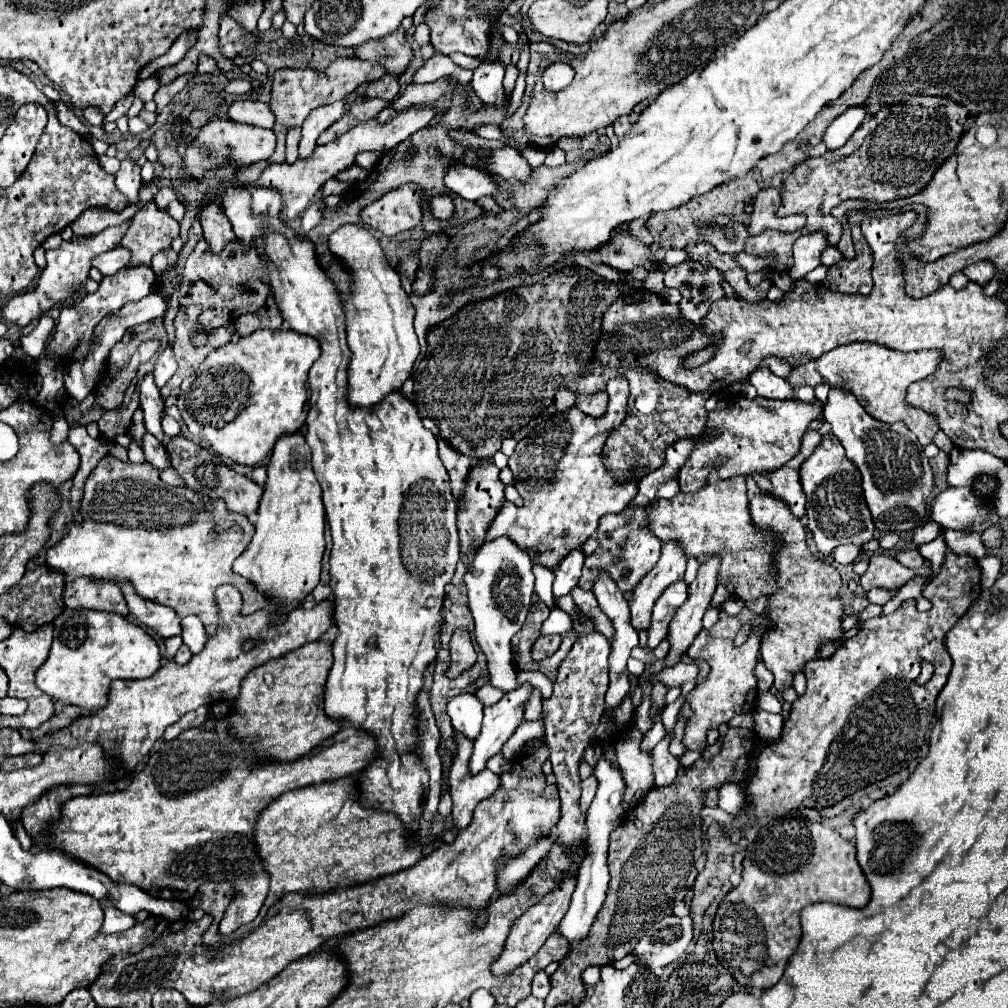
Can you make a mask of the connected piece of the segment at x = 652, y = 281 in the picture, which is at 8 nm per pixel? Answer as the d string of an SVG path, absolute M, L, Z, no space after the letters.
M651 272L651 276L645 278L643 288L647 288L647 290L659 294L659 292L665 288L665 284L663 284L663 274L661 274L661 272Z

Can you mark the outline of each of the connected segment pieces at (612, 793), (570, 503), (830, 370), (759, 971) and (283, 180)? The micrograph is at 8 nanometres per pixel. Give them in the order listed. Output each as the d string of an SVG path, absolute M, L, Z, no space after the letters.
M601 756L601 760L595 764L593 768L593 776L597 778L599 786L597 786L597 794L587 810L585 816L585 824L587 824L587 840L585 840L585 858L579 866L579 874L577 874L577 888L573 892L571 898L571 906L563 918L563 922L559 924L557 932L573 946L575 942L581 942L589 936L591 924L595 922L597 912L603 906L605 900L605 892L607 892L607 882L609 882L609 870L607 870L607 846L609 846L609 834L623 822L623 808L621 808L621 800L623 800L623 792L625 792L625 784L623 778L619 774L619 770L605 758Z
M609 380L607 394L609 408L603 418L595 420L583 416L577 408L571 408L563 416L551 416L535 432L525 436L521 444L517 444L513 456L509 458L509 468L515 476L515 488L525 504L523 508L503 504L489 524L485 540L507 536L521 550L529 552L535 564L555 568L567 552L581 548L581 544L593 536L605 514L617 514L627 508L637 494L637 480L629 476L627 482L617 484L611 480L611 474L601 458L601 448L609 432L625 420L629 396L627 380Z
M847 344L819 356L817 360L795 366L787 376L787 382L791 386L829 384L831 388L843 388L851 392L875 420L885 424L903 422L919 438L921 446L927 446L939 430L935 418L927 416L927 412L907 408L903 400L909 384L935 372L935 364L939 364L939 352L895 352L879 344Z
M803 816L777 818L757 832L757 838L749 842L741 882L721 902L713 918L713 950L719 962L733 974L733 978L745 988L771 988L785 970L789 956L797 950L801 940L799 910L813 902L835 902L851 908L861 908L869 902L871 888L855 858L855 846L839 836L833 828L821 822L811 822Z
M421 106L421 108L407 108L405 112L397 114L397 118L393 118L387 124L379 124L375 118L371 118L369 124L359 124L359 128L351 128L351 132L345 132L343 136L339 136L339 140L333 140L331 144L315 148L315 152L309 158L299 158L295 164L287 164L287 162L285 164L269 164L253 186L273 188L275 192L279 188L281 218L285 222L289 222L289 220L297 218L299 214L303 214L305 208L309 206L311 198L319 192L319 188L329 178L333 178L339 172L343 172L345 168L349 168L359 152L365 152L365 150L375 150L375 152L381 152L381 154L389 152L391 148L395 148L397 144L407 140L411 134L425 128L433 116L435 116L433 108Z

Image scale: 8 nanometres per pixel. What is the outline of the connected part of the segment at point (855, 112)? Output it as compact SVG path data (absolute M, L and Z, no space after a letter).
M861 106L847 108L841 116L837 116L825 128L825 134L823 134L823 144L825 144L827 152L841 148L851 138L851 134L863 124L863 118L865 118L865 108L861 108Z

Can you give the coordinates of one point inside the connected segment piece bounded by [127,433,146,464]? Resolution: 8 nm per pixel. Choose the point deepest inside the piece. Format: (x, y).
(135, 453)

